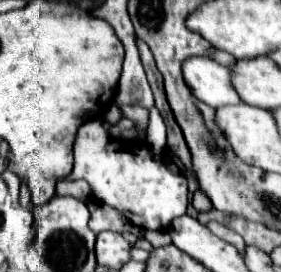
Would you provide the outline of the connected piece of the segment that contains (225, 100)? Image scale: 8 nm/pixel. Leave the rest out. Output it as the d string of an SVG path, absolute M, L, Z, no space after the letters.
M188 57L182 65L182 77L192 95L214 109L240 103L240 97L230 83L228 67L212 59Z

